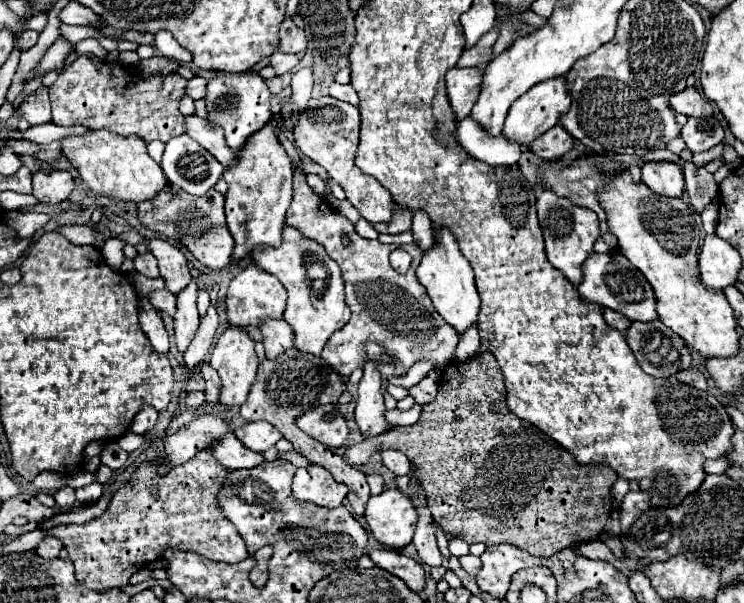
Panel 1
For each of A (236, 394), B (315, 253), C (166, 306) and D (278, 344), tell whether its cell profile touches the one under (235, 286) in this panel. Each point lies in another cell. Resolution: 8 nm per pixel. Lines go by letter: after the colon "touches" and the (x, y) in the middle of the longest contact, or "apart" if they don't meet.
A: touches (236, 324)
B: touches (280, 282)
C: apart
D: touches (270, 319)

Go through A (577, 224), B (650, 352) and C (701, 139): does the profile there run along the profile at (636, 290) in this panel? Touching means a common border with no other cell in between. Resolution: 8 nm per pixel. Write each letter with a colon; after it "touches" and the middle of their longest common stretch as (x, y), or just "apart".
A: touches (583, 269)
B: touches (644, 321)
C: apart

